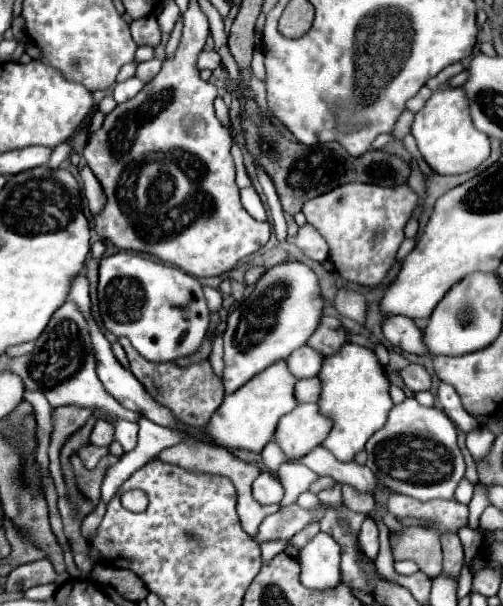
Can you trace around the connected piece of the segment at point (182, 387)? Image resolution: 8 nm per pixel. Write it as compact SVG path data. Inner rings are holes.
M120 338L118 342L122 344L122 348L124 348L124 352L130 360L130 372L140 380L140 384L146 388L148 394L152 394L154 400L168 406L174 412L174 416L178 416L178 420L182 420L184 424L194 424L194 426L208 424L210 416L218 410L218 406L222 404L222 398L224 398L222 380L214 376L212 366L208 362L192 366L198 372L188 374L188 370L192 370L192 368L180 368L174 362L170 362L170 364L150 364L148 360L142 360L142 356L138 356L138 352L134 352L130 340Z

